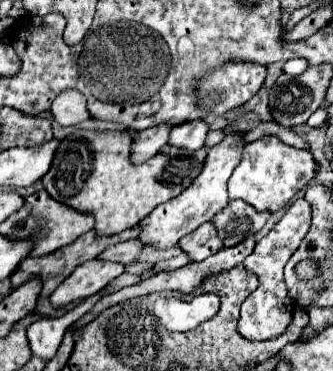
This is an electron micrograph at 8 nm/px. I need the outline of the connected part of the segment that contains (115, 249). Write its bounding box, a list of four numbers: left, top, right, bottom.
[98,240,144,264]

